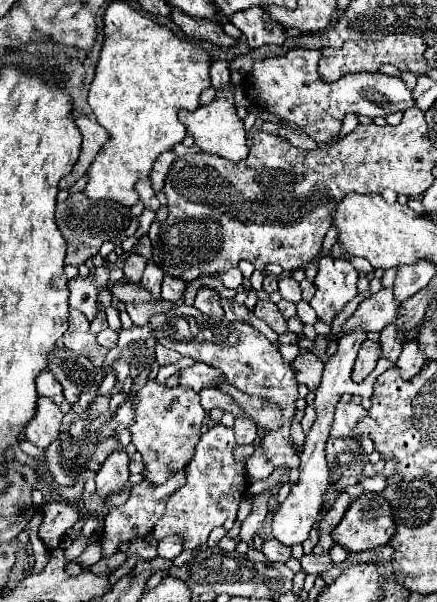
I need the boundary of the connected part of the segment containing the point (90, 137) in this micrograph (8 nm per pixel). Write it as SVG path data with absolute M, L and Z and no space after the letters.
M77 115L75 123L81 129L81 135L83 135L83 151L81 151L79 161L75 163L73 171L61 179L59 189L69 189L75 181L79 181L87 173L87 169L93 163L99 149L103 149L103 145L109 141L109 133L97 121L91 121L85 115Z

